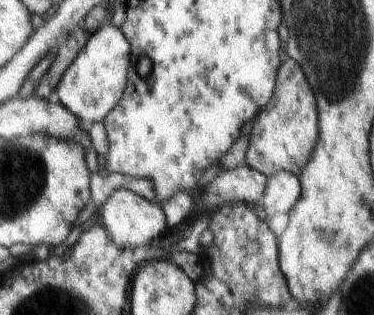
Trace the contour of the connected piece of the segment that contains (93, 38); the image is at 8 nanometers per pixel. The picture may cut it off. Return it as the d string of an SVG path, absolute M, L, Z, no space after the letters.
M110 20L83 40L77 57L63 74L56 87L61 105L65 106L79 121L92 125L103 121L105 116L119 103L127 87L129 55L131 46L128 38Z

